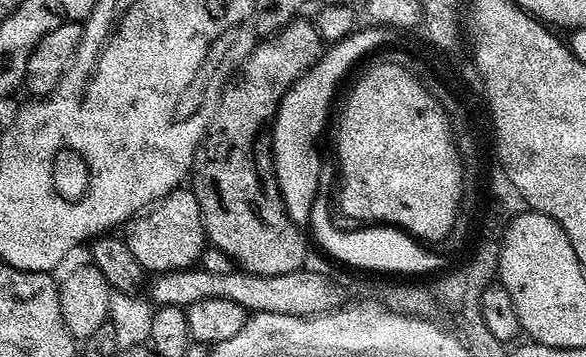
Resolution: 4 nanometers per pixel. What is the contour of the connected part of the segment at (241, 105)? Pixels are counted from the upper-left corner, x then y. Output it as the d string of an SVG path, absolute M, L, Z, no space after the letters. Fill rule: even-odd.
M298 17L276 35L262 38L240 68L233 72L219 93L213 119L197 149L197 158L193 160L191 189L199 201L206 240L228 255L240 270L251 275L282 275L306 266L303 231L285 208L271 154L271 128L284 95L316 65L323 54L323 41L317 32L317 24L312 18L305 18Z

